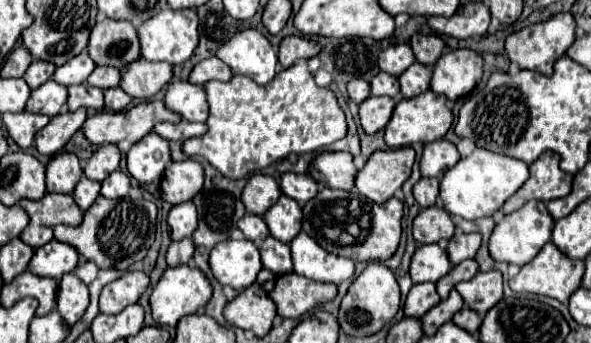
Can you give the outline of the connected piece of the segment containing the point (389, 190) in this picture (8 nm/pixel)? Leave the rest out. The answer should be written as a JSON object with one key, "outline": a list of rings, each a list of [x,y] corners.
{"outline":[[[408,146],[396,150],[378,150],[356,174],[356,188],[368,200],[382,204],[390,200],[410,178],[412,164],[414,150]]]}

